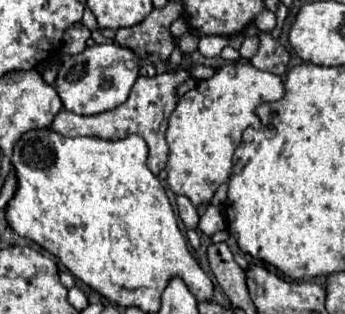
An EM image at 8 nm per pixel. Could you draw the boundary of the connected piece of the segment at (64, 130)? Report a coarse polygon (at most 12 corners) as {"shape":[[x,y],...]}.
{"shape":[[185,69],[139,77],[113,111],[61,111],[51,129],[67,137],[123,139],[149,147],[149,169],[167,163],[167,119]]}

